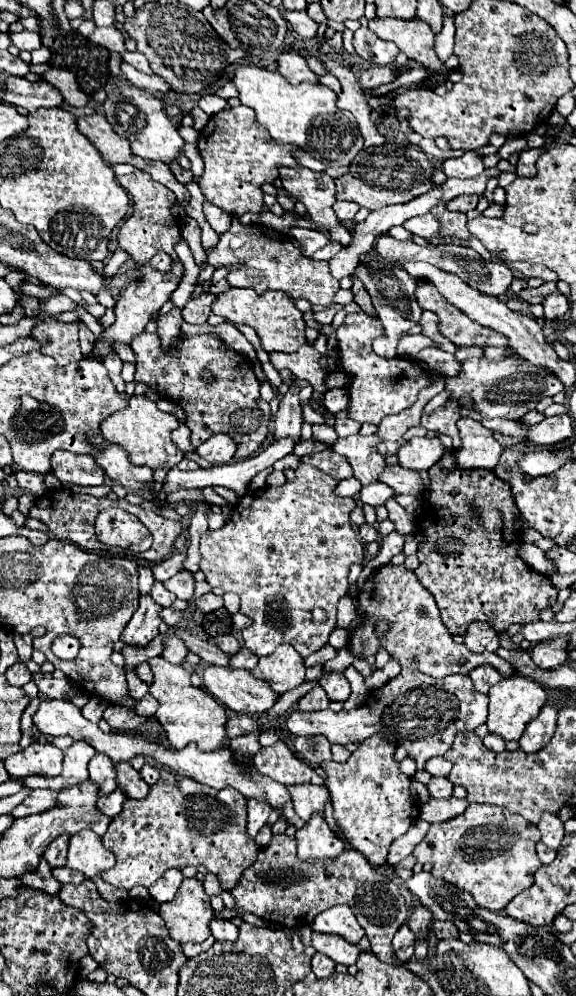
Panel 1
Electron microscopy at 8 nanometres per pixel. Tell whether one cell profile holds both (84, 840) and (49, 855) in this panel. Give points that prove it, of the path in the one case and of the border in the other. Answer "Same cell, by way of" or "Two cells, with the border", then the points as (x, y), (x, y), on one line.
Two cells, with the border (66, 866), (67, 850), (71, 836)

